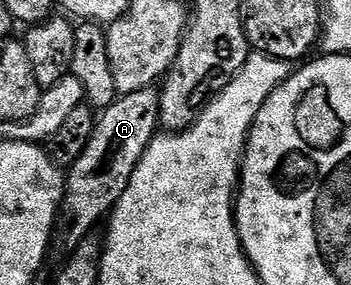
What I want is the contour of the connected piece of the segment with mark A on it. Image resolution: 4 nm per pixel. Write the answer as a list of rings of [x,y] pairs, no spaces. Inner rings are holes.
[[[155,86],[120,95],[99,112],[94,133],[90,133],[90,141],[86,141],[86,149],[82,149],[82,157],[66,171],[62,214],[54,228],[54,251],[60,257],[75,253],[78,244],[93,234],[92,226],[100,218],[103,220],[122,193],[126,193],[126,185],[130,185],[130,177],[134,177],[134,169],[138,169],[159,127],[160,92]]]

